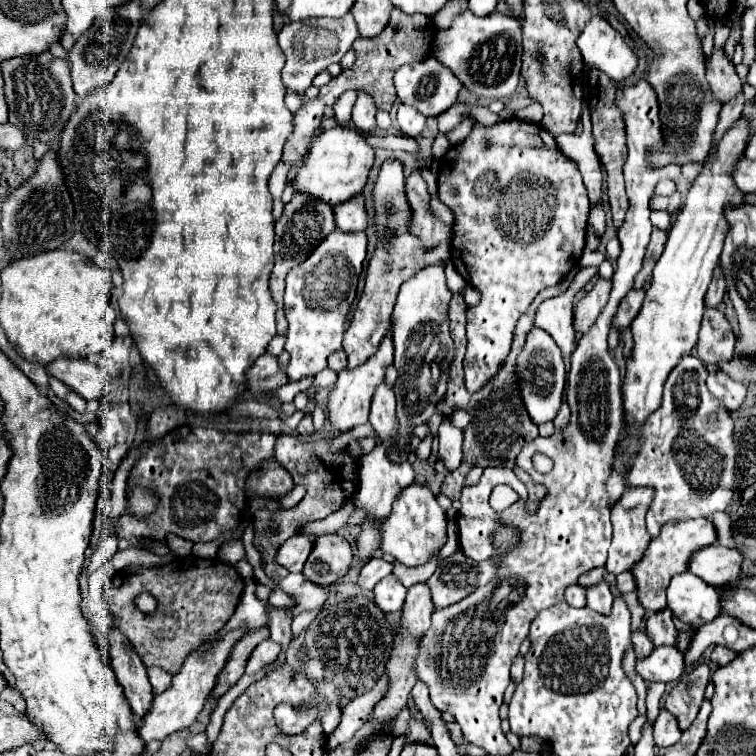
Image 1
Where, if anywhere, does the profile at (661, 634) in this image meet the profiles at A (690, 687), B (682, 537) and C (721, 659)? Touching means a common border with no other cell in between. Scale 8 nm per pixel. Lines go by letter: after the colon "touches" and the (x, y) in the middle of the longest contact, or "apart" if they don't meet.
A: apart
B: touches (656, 611)
C: apart

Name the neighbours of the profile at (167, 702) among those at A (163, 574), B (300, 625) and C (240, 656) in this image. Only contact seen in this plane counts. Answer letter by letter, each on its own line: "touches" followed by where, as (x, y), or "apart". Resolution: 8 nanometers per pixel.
A: touches (183, 662)
B: apart
C: touches (223, 665)

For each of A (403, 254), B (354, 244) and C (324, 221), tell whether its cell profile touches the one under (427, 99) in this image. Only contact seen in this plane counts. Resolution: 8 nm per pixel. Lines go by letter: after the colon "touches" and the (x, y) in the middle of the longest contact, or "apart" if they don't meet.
A: apart
B: apart
C: apart

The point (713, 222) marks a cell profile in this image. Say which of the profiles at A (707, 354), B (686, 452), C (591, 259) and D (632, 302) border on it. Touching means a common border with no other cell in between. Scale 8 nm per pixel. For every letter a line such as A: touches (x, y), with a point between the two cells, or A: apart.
A: touches (699, 328)
B: touches (674, 367)
C: apart
D: touches (640, 308)

